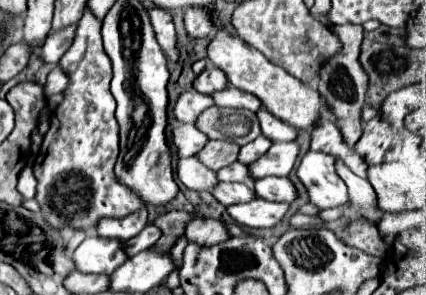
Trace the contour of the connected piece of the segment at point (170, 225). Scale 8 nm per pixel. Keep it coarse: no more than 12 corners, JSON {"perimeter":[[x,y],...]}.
{"perimeter":[[166,212],[154,220],[162,230],[156,252],[168,252],[198,214]]}

